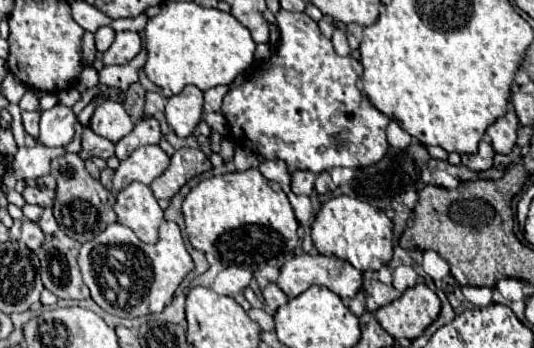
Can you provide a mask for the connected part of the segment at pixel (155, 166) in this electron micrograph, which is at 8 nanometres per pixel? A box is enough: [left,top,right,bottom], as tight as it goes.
[112,146,170,192]

